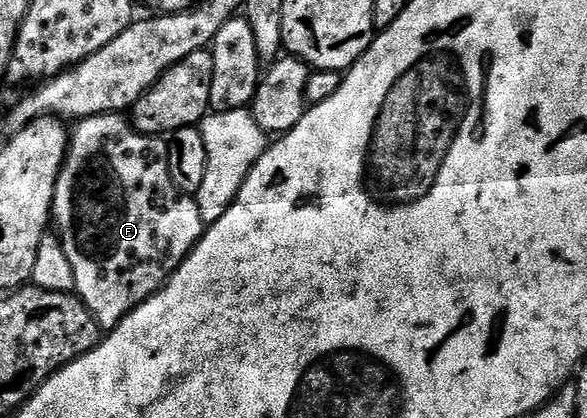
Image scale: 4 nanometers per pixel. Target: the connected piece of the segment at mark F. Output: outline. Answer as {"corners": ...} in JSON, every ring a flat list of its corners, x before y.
{"corners":[[112,114,110,116,88,116,86,120,78,121,74,125,67,142,67,157,57,178,57,186,53,194,53,206,51,207,53,217,53,228,63,243,65,258,69,258,69,264,73,266,73,278,75,279,74,295,82,300,93,314,93,318,99,324,100,329,110,330,116,328,119,323,127,317,137,306,146,304,151,296,158,296,162,293,163,286,167,279,183,265,185,258,199,245,203,239,205,225,198,209,196,197,191,194,184,194,173,186,169,174,169,150,167,140,158,136,146,136,145,133,135,129,135,125,123,114]]}

